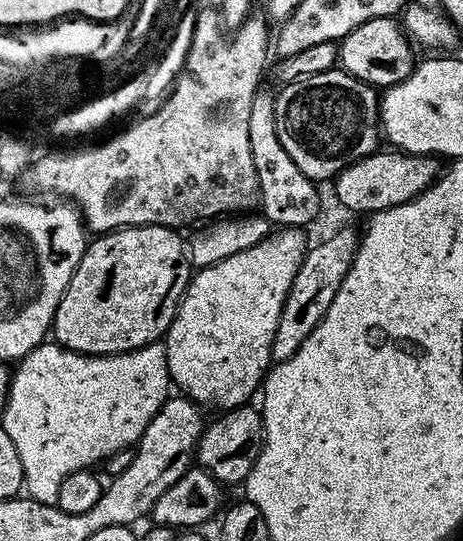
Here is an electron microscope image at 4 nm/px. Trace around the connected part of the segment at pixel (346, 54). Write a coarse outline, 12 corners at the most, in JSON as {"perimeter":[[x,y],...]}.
{"perimeter":[[394,18],[341,39],[337,65],[375,88],[414,71],[415,47]]}

